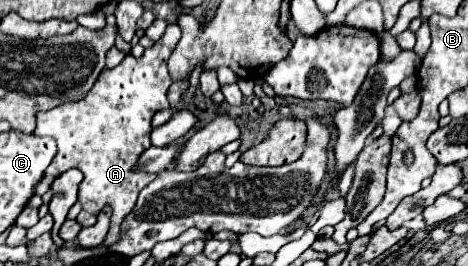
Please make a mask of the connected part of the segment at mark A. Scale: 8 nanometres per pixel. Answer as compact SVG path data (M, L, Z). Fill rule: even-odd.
M169 25L165 35L153 47L145 49L143 57L137 59L129 53L117 67L101 71L97 83L81 101L63 103L55 109L37 113L37 127L33 133L39 137L53 137L59 147L45 175L57 177L61 171L73 167L83 171L83 181L77 193L83 211L79 213L77 223L83 227L93 225L105 205L113 209L109 229L112 238L107 237L103 241L107 247L120 239L123 217L135 207L139 191L156 177L155 173L137 169L137 163L143 151L151 147L149 133L153 115L161 109L169 109L167 89L171 85L171 77L167 71L167 59L177 47L179 39L179 25Z

